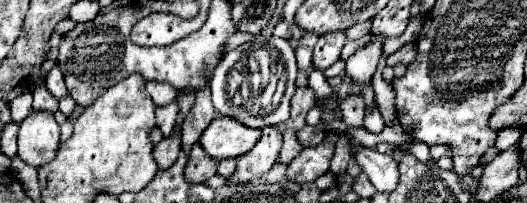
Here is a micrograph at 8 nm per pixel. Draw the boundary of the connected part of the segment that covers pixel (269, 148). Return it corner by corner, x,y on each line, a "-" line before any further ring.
269,126
269,128
263,128
261,132
263,132
263,136
261,136
259,144
249,154
243,154
237,160
237,168
235,168
233,176
227,180
229,184
253,182
255,178
269,172
273,168
273,164
277,162
281,138
283,138
281,130
277,130
275,126

